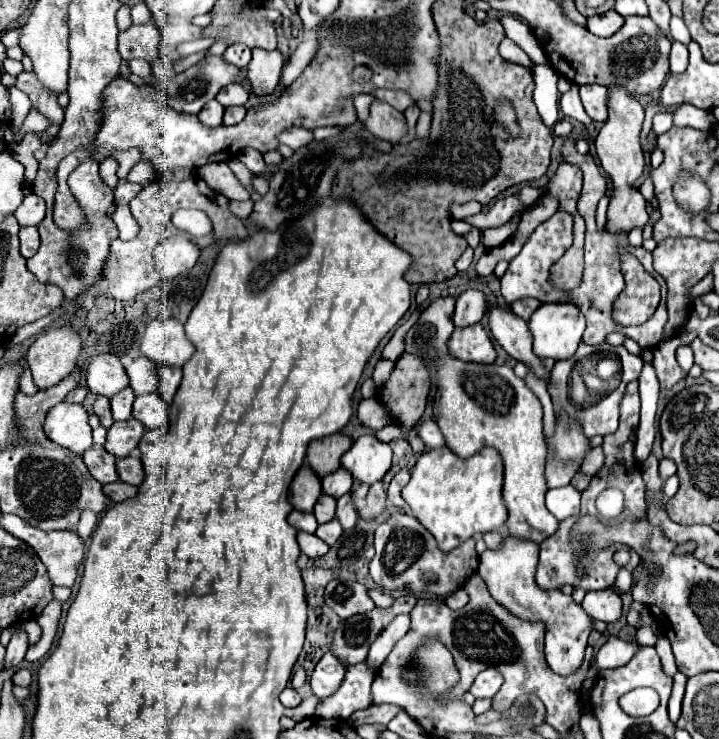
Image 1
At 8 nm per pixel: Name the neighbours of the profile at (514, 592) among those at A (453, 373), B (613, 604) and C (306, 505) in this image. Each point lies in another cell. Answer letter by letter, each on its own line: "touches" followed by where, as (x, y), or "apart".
A: touches (521, 538)
B: touches (586, 611)
C: apart

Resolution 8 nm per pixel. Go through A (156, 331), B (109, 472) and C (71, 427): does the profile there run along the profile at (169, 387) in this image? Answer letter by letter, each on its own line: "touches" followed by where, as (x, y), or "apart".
A: touches (170, 365)
B: apart
C: apart

